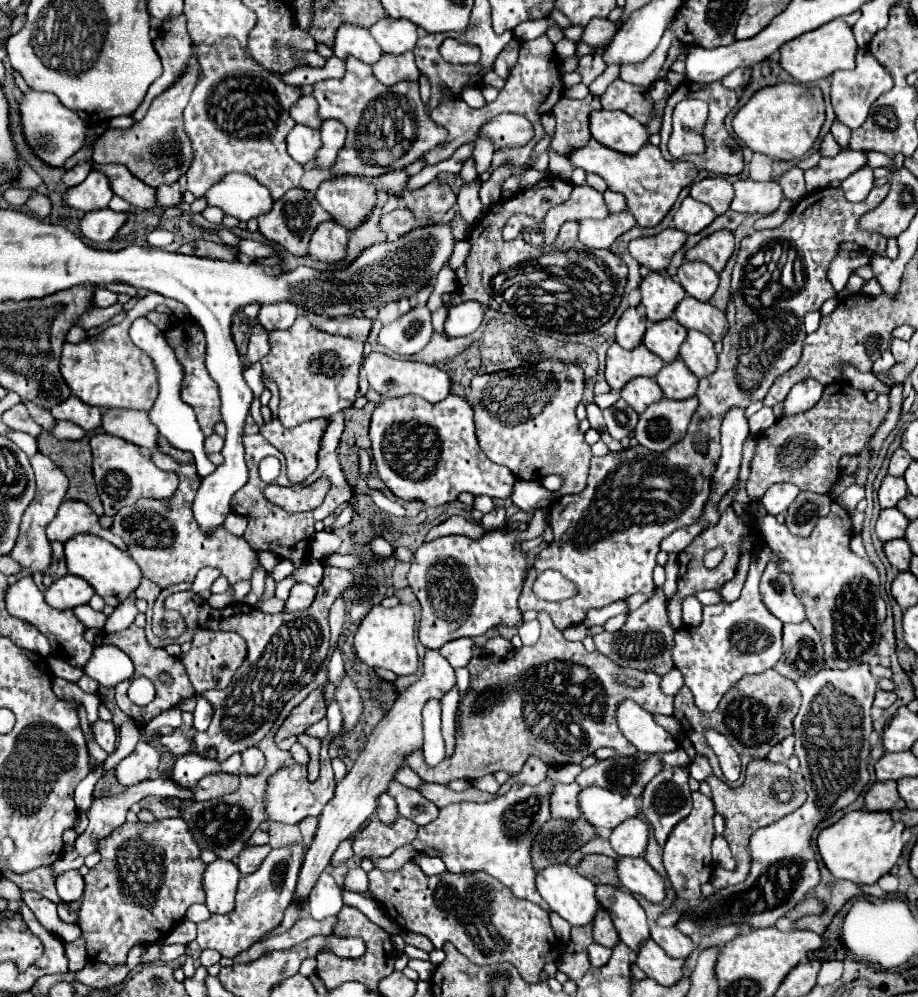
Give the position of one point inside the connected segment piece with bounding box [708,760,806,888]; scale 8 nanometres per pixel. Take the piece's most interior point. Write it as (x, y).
(769, 793)

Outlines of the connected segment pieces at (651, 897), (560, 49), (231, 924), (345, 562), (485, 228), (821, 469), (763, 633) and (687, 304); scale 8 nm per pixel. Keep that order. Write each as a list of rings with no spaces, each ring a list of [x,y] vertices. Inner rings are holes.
[[[620,858],[618,876],[620,884],[632,894],[640,894],[652,904],[664,902],[666,882],[644,858]]]
[[[562,38],[562,40],[554,46],[554,50],[556,50],[556,54],[558,54],[560,58],[568,58],[568,56],[572,56],[572,54],[576,52],[576,44],[574,44],[572,40],[568,40],[568,38]]]
[[[294,842],[282,848],[272,850],[262,866],[248,876],[240,878],[238,894],[236,894],[236,910],[230,914],[212,914],[206,922],[198,924],[198,946],[200,948],[212,948],[218,950],[226,958],[236,958],[242,950],[248,950],[248,946],[260,942],[264,934],[272,932],[276,926],[282,924],[284,910],[290,906],[298,872],[304,862],[304,850],[308,850],[308,844]]]
[[[332,554],[330,558],[322,560],[322,566],[328,568],[328,566],[334,566],[334,568],[352,568],[354,564],[358,564],[358,560],[354,556],[342,556],[342,554]]]
[[[546,176],[530,190],[520,190],[508,200],[494,204],[486,216],[468,232],[472,250],[466,262],[456,270],[458,296],[462,302],[476,300],[492,310],[508,314],[514,322],[562,334],[592,332],[608,322],[624,294],[626,264],[610,250],[586,250],[578,240],[578,222],[566,222],[562,232],[550,246],[532,246],[522,238],[504,242],[502,228],[506,220],[518,212],[534,216],[538,222],[546,212],[570,198],[572,184],[558,176]],[[498,254],[498,258],[494,258]],[[622,262],[622,278],[620,278]]]
[[[847,382],[826,385],[816,406],[794,416],[784,416],[762,432],[756,442],[750,478],[746,484],[748,496],[752,500],[760,500],[766,488],[776,482],[790,482],[802,490],[826,494],[840,476],[840,456],[860,454],[888,408],[886,394],[880,394],[874,402],[868,402],[864,392],[852,388]]]
[[[758,546],[752,554],[746,584],[738,600],[730,604],[704,606],[704,620],[700,626],[684,626],[676,632],[676,644],[672,650],[674,664],[684,676],[684,684],[694,694],[694,704],[702,712],[716,710],[724,692],[730,690],[742,676],[760,674],[772,668],[784,654],[782,650],[782,622],[768,614],[764,606],[758,582],[770,558],[768,546]]]
[[[690,296],[680,302],[680,306],[674,310],[674,318],[686,328],[686,330],[698,330],[706,334],[712,342],[718,342],[728,332],[728,322],[724,312],[714,308],[708,302],[698,302]]]

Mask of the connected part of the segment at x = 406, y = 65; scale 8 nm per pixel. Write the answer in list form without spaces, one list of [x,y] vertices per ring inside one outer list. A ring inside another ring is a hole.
[[[406,52],[406,54],[400,54],[400,56],[384,54],[384,58],[380,58],[372,66],[372,70],[374,70],[374,76],[384,86],[394,86],[396,82],[402,82],[402,80],[418,82],[418,78],[420,78],[420,70],[414,64],[412,52]]]

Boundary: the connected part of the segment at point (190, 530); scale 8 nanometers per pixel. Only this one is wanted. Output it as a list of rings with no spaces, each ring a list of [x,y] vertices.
[[[160,450],[152,454],[152,462],[162,470],[176,472],[180,478],[180,488],[168,500],[140,500],[134,506],[118,510],[110,528],[126,542],[128,552],[142,568],[144,578],[156,582],[160,588],[166,588],[178,582],[194,582],[200,568],[214,566],[228,578],[230,586],[234,586],[238,580],[250,580],[252,572],[258,568],[254,566],[258,554],[248,548],[248,542],[242,536],[230,534],[224,526],[220,526],[212,536],[204,536],[194,520],[192,500],[200,486],[196,466],[180,464],[170,454]]]

